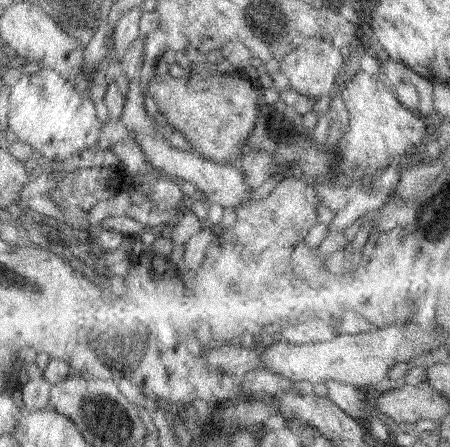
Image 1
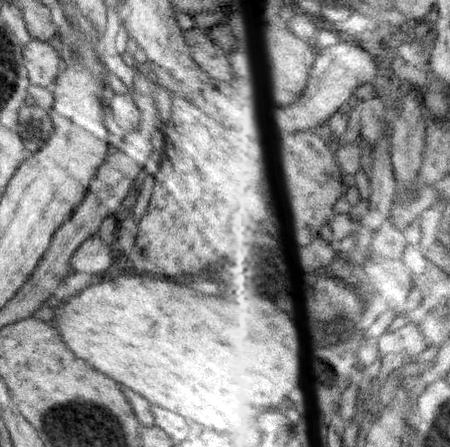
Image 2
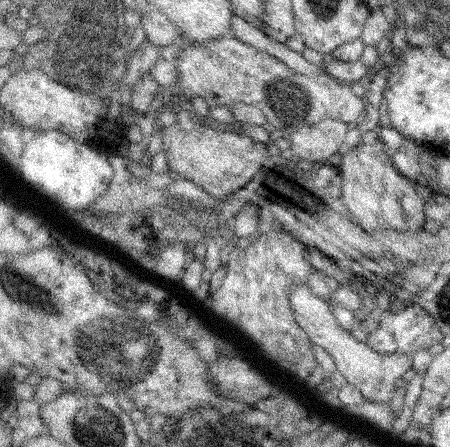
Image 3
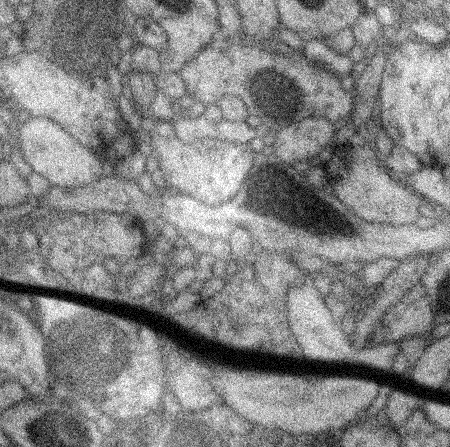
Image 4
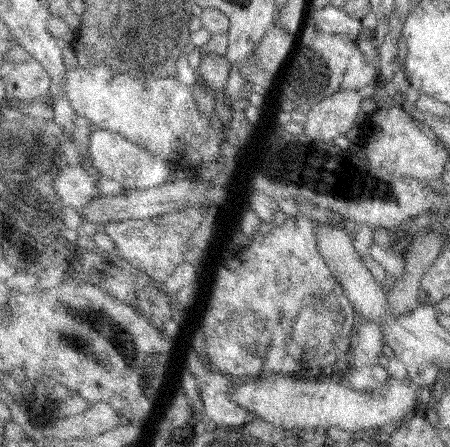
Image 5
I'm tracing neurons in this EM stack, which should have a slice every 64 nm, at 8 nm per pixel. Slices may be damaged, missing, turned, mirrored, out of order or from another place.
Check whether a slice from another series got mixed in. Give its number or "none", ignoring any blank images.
2

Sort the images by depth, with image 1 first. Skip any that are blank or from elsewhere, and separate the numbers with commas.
1, 3, 4, 5

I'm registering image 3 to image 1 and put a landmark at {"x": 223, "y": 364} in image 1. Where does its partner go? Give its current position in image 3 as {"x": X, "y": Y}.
{"x": 247, "y": 380}

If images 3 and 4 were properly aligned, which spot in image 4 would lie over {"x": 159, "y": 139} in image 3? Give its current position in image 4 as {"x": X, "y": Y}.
{"x": 159, "y": 150}

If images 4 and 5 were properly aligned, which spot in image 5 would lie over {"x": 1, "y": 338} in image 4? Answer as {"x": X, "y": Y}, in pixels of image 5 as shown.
{"x": 79, "y": 363}

